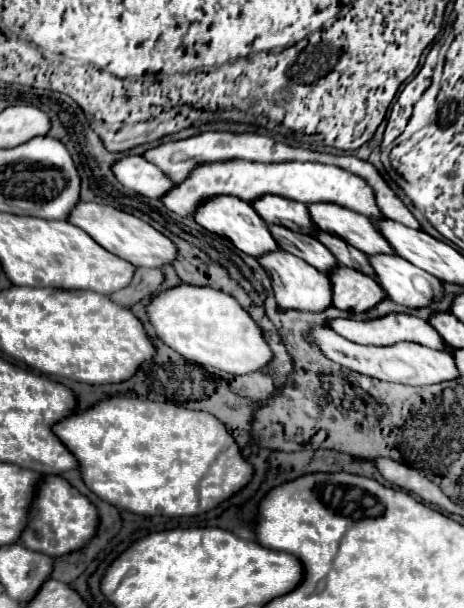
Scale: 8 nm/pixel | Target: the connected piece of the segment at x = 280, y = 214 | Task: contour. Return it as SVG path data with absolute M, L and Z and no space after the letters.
M266 196L256 202L252 202L254 210L268 222L276 226L284 226L288 230L300 232L300 234L316 234L316 224L310 218L310 212L304 204L292 202L288 198L280 196Z

